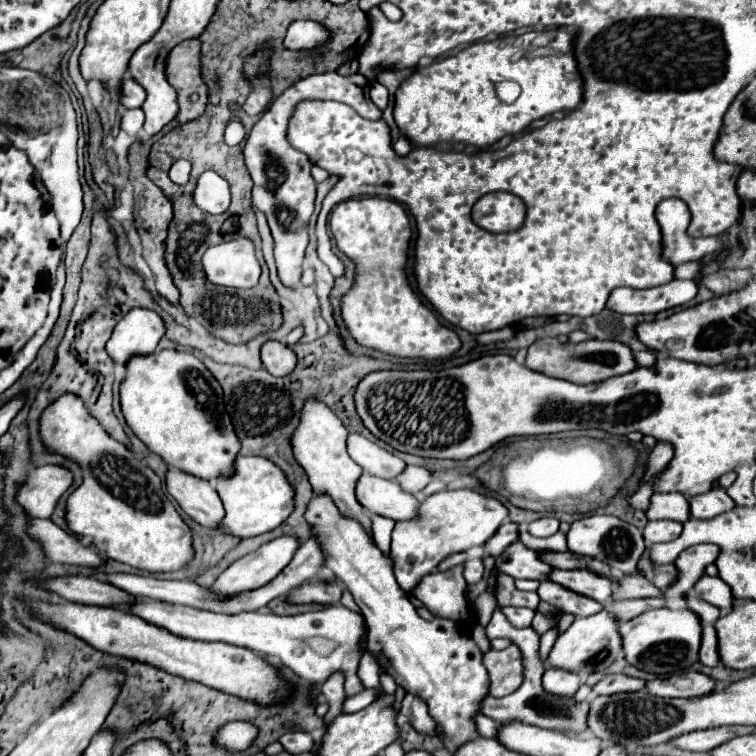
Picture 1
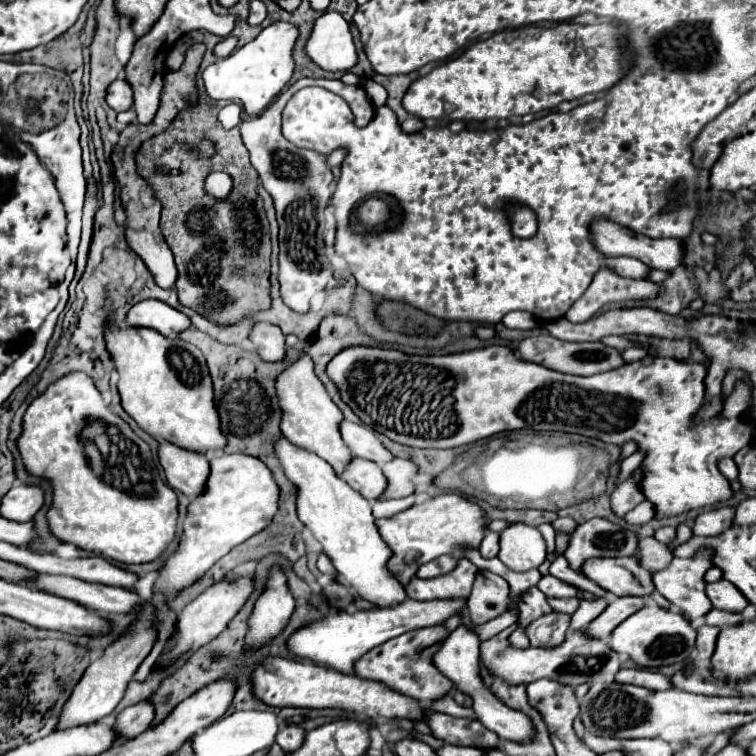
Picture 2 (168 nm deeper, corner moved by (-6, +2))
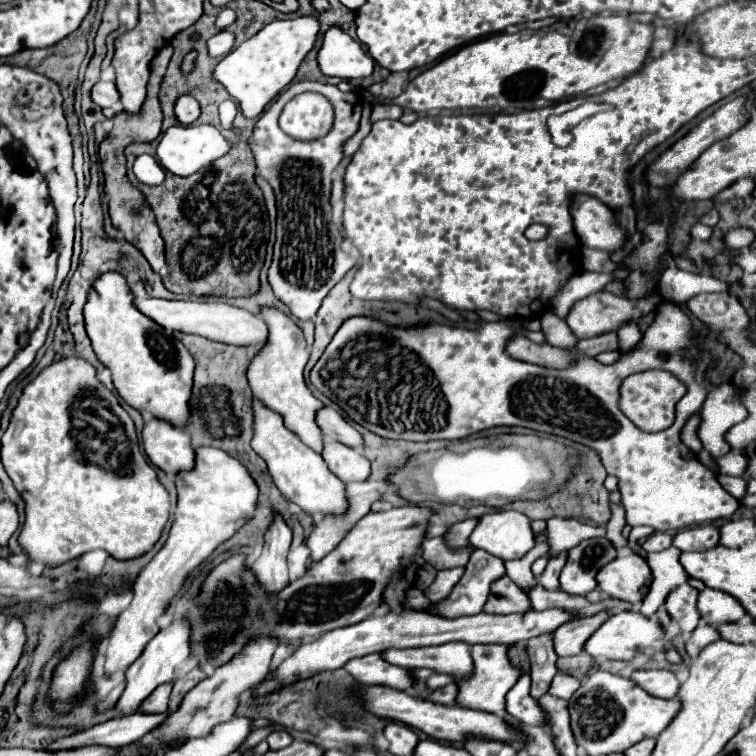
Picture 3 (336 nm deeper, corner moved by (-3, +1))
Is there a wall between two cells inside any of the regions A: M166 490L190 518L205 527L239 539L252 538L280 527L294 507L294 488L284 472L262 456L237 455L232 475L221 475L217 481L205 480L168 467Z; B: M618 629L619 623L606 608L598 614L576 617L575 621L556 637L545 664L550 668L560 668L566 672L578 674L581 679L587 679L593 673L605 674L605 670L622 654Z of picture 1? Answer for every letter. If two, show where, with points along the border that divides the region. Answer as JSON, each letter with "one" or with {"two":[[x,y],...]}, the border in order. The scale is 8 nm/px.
{"A":{"two":[[215,482],[216,493],[224,510],[219,527]]},"B":"one"}

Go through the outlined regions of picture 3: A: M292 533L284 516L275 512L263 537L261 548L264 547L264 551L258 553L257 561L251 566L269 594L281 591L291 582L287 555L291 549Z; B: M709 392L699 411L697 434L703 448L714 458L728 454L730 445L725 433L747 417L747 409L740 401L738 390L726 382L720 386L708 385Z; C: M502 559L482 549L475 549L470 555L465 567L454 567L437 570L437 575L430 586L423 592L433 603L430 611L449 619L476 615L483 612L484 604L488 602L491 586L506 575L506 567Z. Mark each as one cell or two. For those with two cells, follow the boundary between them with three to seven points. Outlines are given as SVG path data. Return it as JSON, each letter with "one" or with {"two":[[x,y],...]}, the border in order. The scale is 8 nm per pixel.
{"A":"one","B":"one","C":{"two":[[465,567],[463,574],[449,594],[433,604]]}}

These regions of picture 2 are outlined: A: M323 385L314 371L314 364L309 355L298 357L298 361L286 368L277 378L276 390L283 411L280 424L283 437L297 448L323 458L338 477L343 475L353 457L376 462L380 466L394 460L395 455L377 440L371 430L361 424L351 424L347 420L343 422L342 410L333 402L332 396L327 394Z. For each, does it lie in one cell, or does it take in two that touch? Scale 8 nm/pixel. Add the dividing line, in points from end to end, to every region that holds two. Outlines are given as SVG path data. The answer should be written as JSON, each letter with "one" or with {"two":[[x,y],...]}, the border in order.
{"A":{"two":[[343,422],[339,426],[339,433],[345,445],[354,456]]}}

